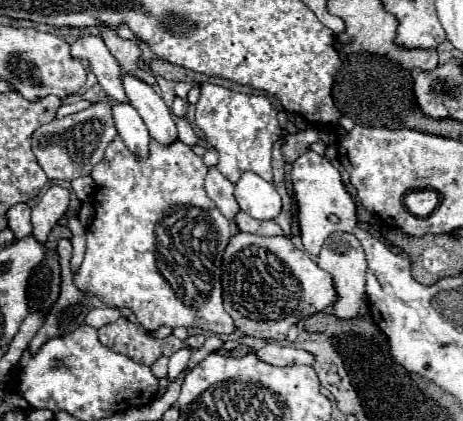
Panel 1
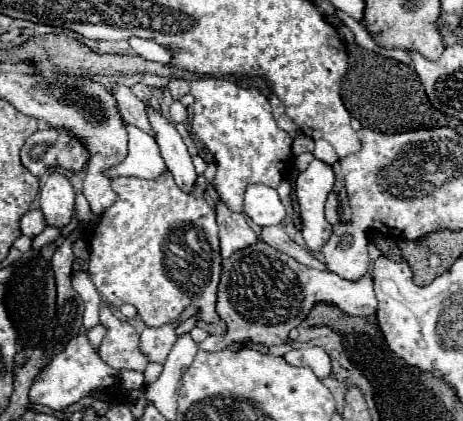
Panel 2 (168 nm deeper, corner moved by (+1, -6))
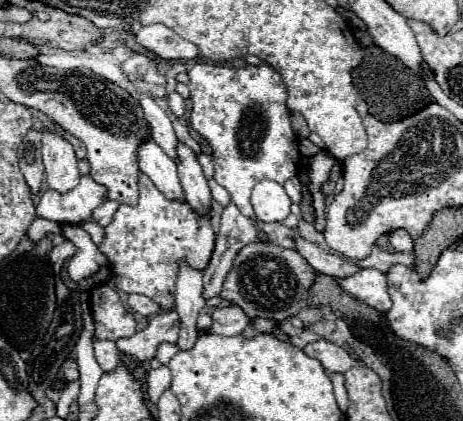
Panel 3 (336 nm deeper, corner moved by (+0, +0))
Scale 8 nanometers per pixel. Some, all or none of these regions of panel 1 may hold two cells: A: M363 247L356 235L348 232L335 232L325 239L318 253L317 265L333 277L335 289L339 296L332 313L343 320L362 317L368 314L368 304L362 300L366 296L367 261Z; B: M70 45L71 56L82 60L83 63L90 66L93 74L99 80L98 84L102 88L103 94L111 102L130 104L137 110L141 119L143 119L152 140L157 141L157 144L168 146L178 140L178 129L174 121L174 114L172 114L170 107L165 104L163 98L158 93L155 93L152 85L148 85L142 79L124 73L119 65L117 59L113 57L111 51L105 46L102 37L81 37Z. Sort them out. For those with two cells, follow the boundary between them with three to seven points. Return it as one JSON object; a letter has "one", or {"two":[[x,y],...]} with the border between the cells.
{"A":"one","B":{"two":[[125,73],[121,77],[121,81],[130,103]]}}

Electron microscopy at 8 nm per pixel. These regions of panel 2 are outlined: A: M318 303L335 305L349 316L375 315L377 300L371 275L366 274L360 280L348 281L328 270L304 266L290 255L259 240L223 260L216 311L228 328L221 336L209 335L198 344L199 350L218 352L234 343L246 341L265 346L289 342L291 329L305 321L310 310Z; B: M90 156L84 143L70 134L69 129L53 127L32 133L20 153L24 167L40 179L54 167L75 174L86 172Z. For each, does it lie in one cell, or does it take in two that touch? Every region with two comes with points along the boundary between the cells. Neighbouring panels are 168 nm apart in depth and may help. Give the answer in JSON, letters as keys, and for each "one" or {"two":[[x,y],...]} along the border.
{"A":"one","B":"one"}

